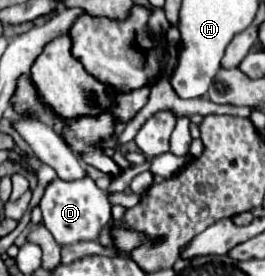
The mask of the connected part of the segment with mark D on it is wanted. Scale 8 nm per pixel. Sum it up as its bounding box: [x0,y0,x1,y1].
[40,177,119,257]

